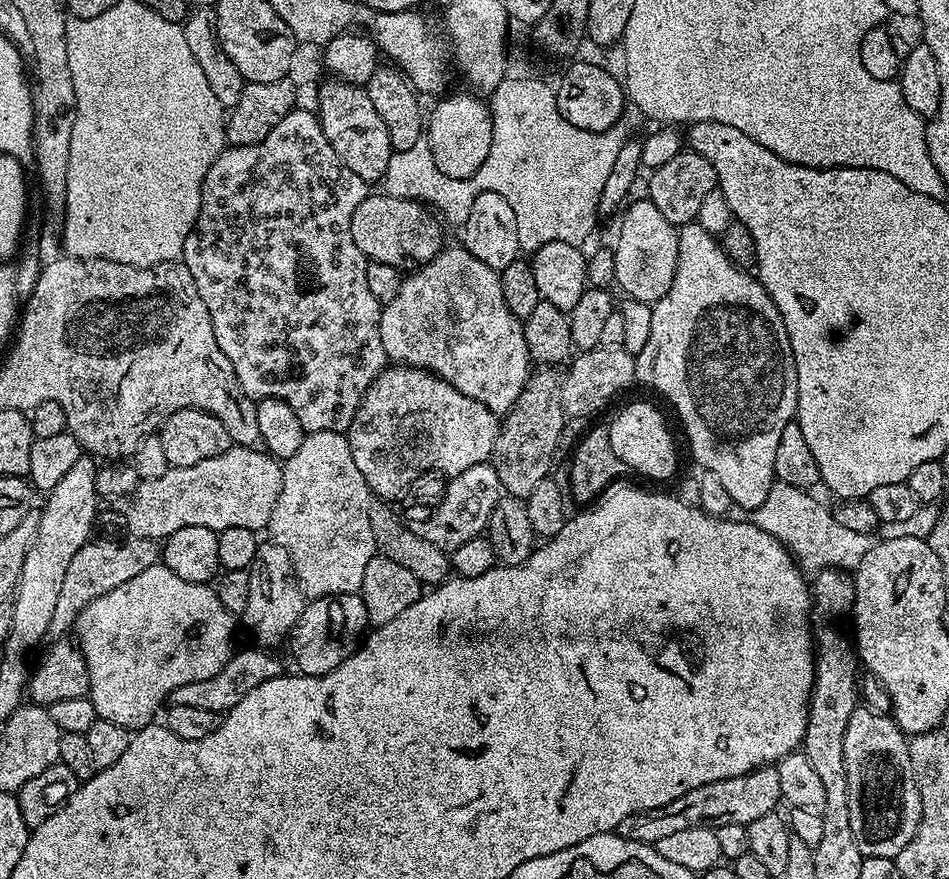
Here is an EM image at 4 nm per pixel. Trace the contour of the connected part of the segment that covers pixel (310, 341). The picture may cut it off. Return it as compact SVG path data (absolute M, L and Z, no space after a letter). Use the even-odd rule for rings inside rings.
M294 110L290 114L286 114L286 118L282 118L282 122L278 122L278 126L274 126L274 130L270 130L270 134L266 134L266 138L262 138L262 142L250 146L228 146L218 154L218 158L214 158L214 166L210 166L210 170L206 170L206 178L202 182L202 202L198 210L196 225L192 227L184 243L182 262L190 270L190 274L194 278L194 286L198 286L198 294L202 294L202 302L206 302L206 310L210 310L214 336L218 338L218 346L222 350L222 354L226 354L226 358L230 358L230 366L234 366L234 374L238 378L242 390L255 401L266 398L282 398L282 402L286 402L294 409L294 414L298 414L298 422L302 422L302 426L306 430L347 430L352 424L354 414L360 409L360 403L366 390L386 367L386 357L380 337L380 309L382 306L374 298L374 294L370 294L370 285L366 283L366 266L369 259L362 254L362 250L358 250L358 246L354 246L354 234L350 234L350 222L354 218L354 210L358 210L358 206L369 195L370 188L366 181L358 178L358 174L354 174L354 170L350 170L350 166L346 166L342 162L342 158L338 158L338 154L334 154L334 146L330 146L326 134L322 130L319 115L314 112Z

